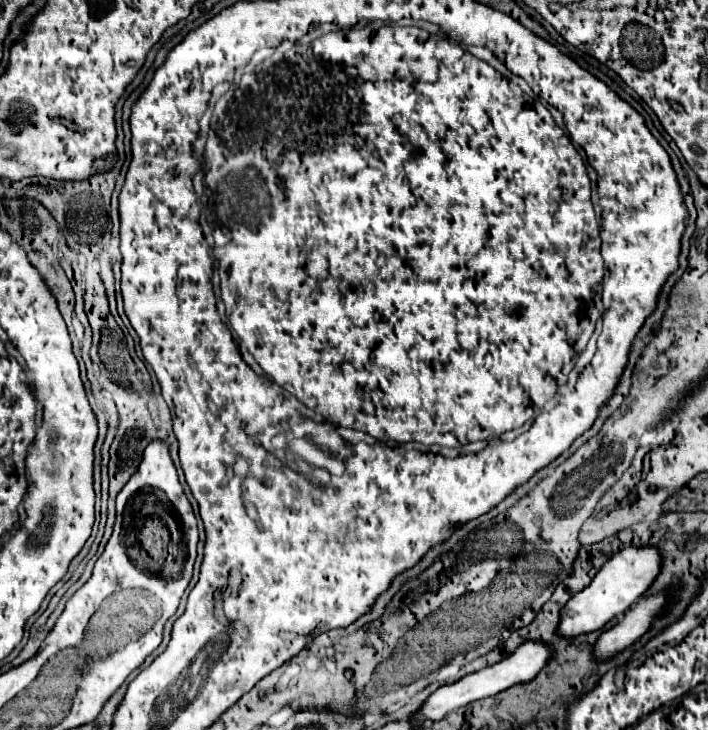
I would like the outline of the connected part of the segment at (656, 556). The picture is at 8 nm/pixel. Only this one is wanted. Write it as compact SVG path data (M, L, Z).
M653 546L623 548L621 552L613 554L601 566L601 570L593 576L591 584L567 600L567 604L561 610L561 618L559 618L555 634L561 638L575 638L575 636L581 636L587 632L595 632L595 630L603 628L611 618L621 616L651 586L651 582L659 574L661 560L663 558L661 558L659 550L655 550Z

